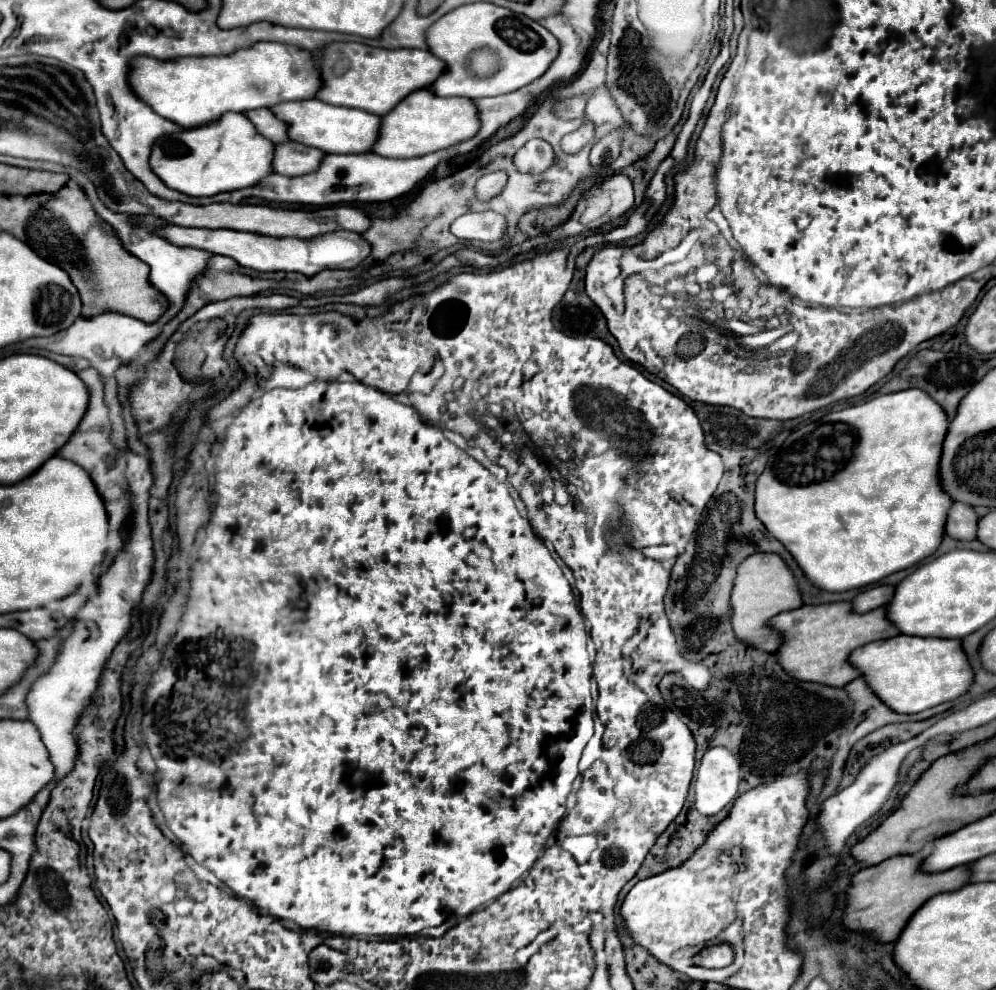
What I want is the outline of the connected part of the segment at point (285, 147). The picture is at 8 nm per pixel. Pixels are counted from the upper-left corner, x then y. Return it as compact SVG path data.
M299 142L277 144L273 168L283 176L303 176L315 172L321 166L323 156L325 154L319 148L311 148Z

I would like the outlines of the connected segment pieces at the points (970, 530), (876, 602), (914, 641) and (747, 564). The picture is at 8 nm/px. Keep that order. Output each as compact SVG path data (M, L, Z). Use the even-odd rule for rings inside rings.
M953 504L949 510L945 532L955 540L975 540L977 538L979 514L971 504Z
M889 584L869 588L869 590L861 592L861 594L853 600L853 610L859 612L859 614L871 612L873 608L879 608L879 606L885 606L887 602L891 602L893 594L895 594L895 586L889 586Z
M893 636L889 640L877 640L857 648L849 656L881 700L895 712L923 712L943 702L951 702L963 696L973 680L973 668L965 656L963 642L957 638L919 638L919 636Z
M761 552L745 558L739 564L735 586L731 592L731 608L733 608L731 620L733 620L733 630L741 642L765 652L775 652L781 646L783 636L781 632L775 632L775 628L769 626L769 620L785 610L793 610L801 606L803 606L803 598L797 580L779 554Z

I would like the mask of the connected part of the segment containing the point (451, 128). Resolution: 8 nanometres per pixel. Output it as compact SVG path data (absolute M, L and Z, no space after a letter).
M417 90L381 120L381 136L373 152L389 158L417 158L471 140L479 126L479 108L471 98L441 98L429 90Z

